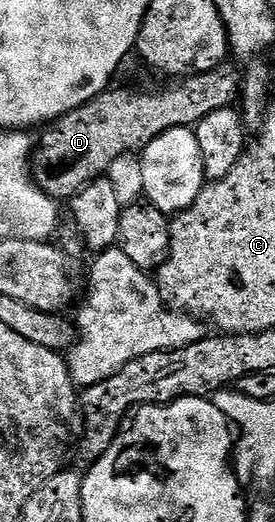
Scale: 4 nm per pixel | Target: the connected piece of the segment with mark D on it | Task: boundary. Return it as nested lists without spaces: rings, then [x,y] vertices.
[[[226,61],[207,73],[190,75],[178,82],[181,83],[178,87],[165,87],[154,95],[114,86],[79,105],[79,109],[59,117],[40,132],[41,139],[39,135],[33,144],[29,161],[33,184],[49,199],[68,201],[79,189],[108,173],[119,157],[137,155],[151,145],[155,137],[176,127],[196,128],[207,113],[234,106],[243,91],[243,75],[231,64]]]

